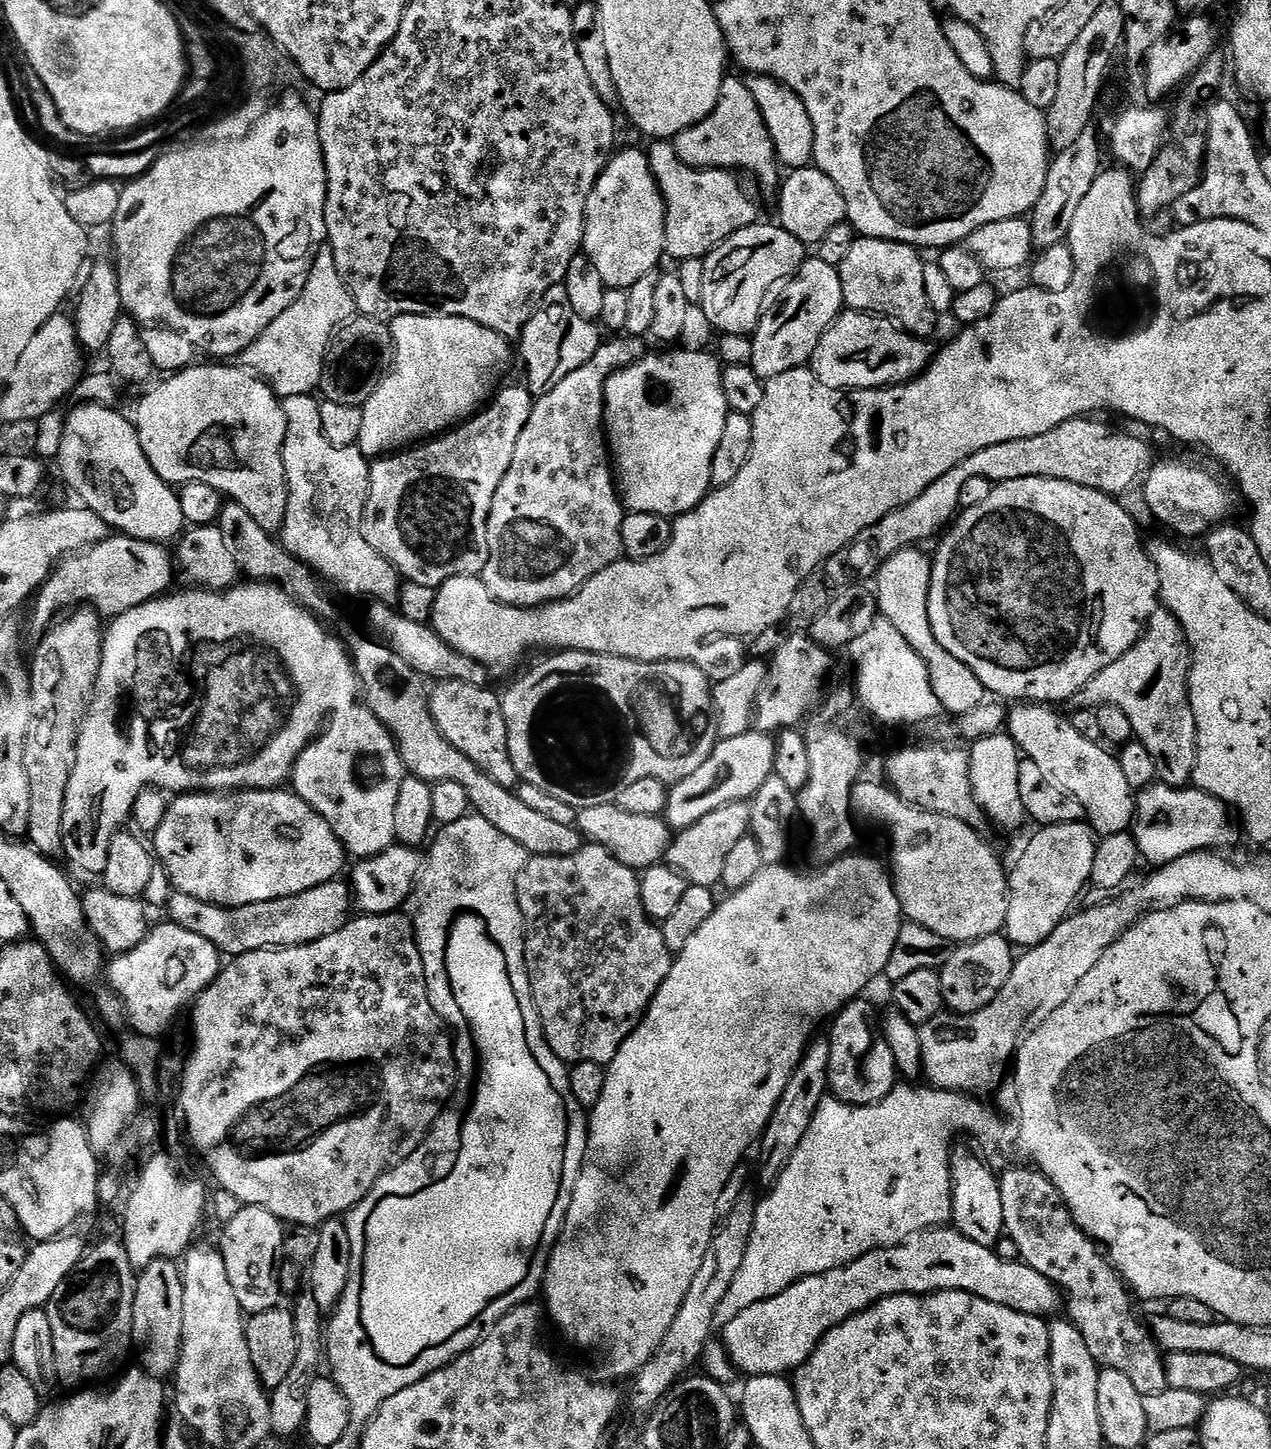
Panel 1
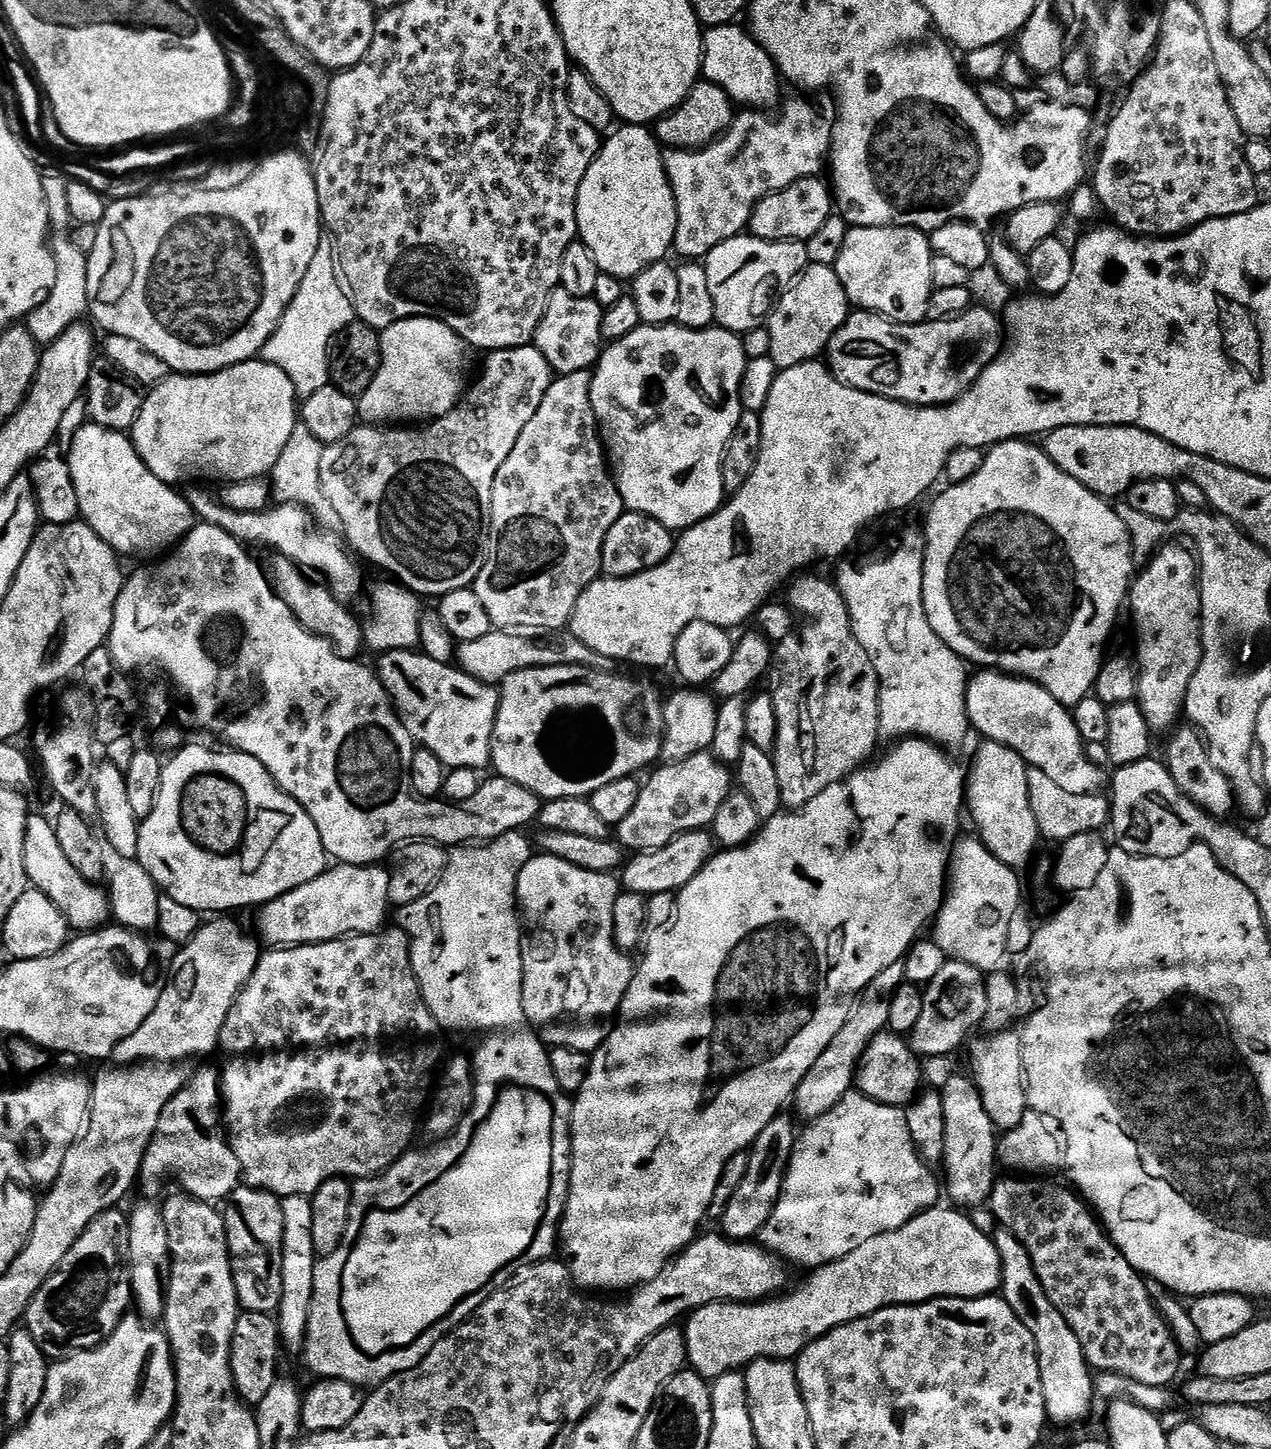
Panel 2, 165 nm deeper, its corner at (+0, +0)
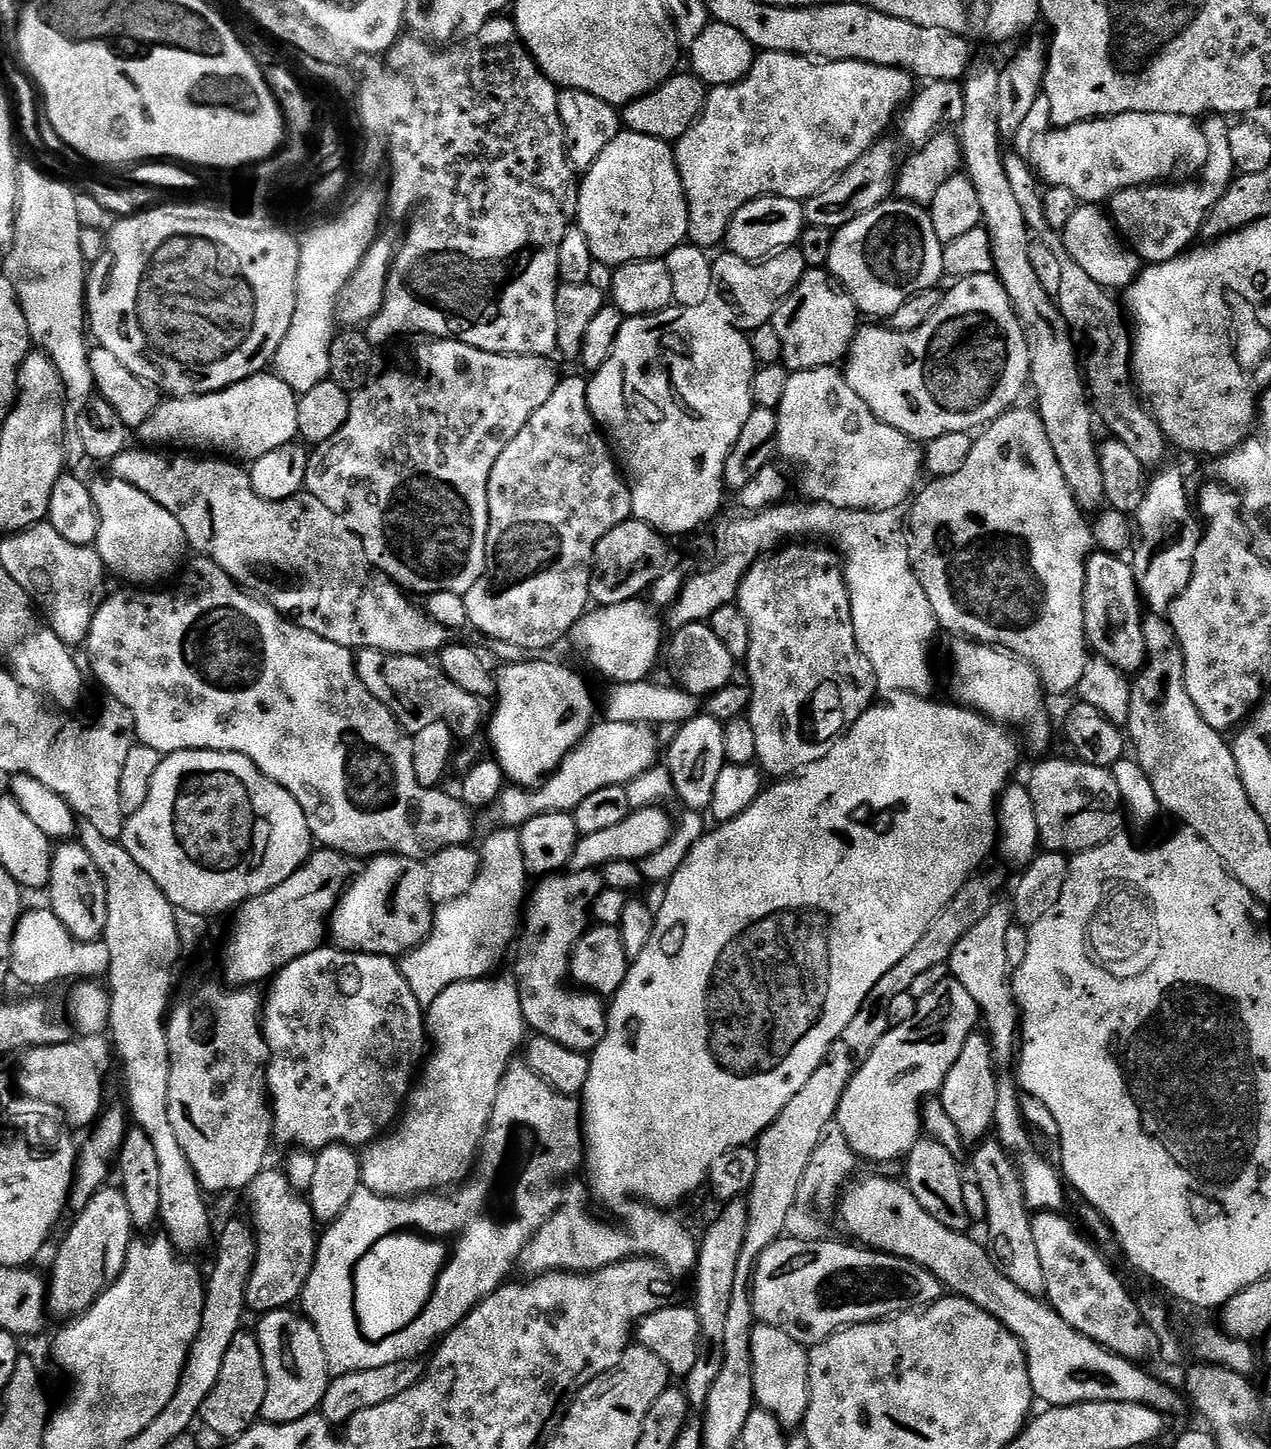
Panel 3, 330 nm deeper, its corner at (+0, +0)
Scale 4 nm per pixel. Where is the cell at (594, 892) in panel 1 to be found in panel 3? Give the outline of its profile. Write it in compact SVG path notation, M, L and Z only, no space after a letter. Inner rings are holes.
M568 870L563 874L549 874L537 884L540 885L531 889L522 916L514 973L524 1023L537 1036L550 1038L575 1052L591 1054L608 1033L605 1001L592 991L576 986L567 988L564 978L569 975L569 960L576 943L590 928L590 902L598 898L602 876L596 870Z

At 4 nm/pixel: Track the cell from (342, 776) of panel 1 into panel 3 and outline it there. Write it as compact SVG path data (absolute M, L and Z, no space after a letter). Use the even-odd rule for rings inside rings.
M196 558L196 561L183 569L184 577L180 580L177 588L172 588L169 592L152 592L156 590L136 590L140 592L116 592L107 597L101 603L99 610L94 614L92 625L88 631L86 641L86 649L88 648L88 664L92 667L92 672L96 675L96 680L112 695L111 699L119 704L121 708L132 715L132 730L135 739L141 744L150 746L154 750L158 750L161 754L170 752L182 752L191 750L194 752L243 752L245 756L249 756L258 766L258 770L264 776L269 776L275 784L280 784L289 792L290 795L298 802L298 806L302 806L302 810L306 814L306 822L312 831L313 841L317 845L325 848L335 848L337 852L343 852L349 857L364 856L363 858L372 858L380 853L399 854L401 856L411 856L413 860L423 861L425 858L431 858L436 853L441 852L446 846L454 846L455 844L468 844L472 836L472 816L473 813L466 807L462 801L455 795L447 796L444 790L440 788L423 788L421 784L414 778L414 766L406 759L406 732L401 728L399 722L394 718L394 714L382 702L378 702L378 698L374 698L374 694L370 694L366 690L364 683L358 678L356 673L356 658L353 649L338 646L338 642L326 642L326 638L318 638L318 634L314 634L310 630L300 628L291 619L285 618L275 608L271 608L269 604L265 604L263 600L255 595L249 594L245 589L241 588L231 580L222 570L222 566L218 566L214 561L207 558Z

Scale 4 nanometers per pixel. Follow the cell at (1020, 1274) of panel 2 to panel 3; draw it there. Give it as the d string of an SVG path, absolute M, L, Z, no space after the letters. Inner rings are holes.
M995 1138L985 1139L977 1148L980 1149L972 1156L971 1175L981 1187L986 1202L987 1243L992 1261L1002 1274L1006 1274L1006 1278L1010 1278L1010 1282L1014 1282L1014 1286L1018 1286L1018 1290L1026 1290L1026 1294L1037 1298L1043 1297L1046 1277L1042 1274L1042 1261L1038 1258L1038 1245L1034 1242L1032 1216L1024 1201L1024 1187L1017 1163Z

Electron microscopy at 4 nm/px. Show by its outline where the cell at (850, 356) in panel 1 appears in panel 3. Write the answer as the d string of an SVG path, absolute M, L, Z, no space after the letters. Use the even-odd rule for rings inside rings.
M962 276L953 284L956 285L941 295L934 314L930 314L920 328L898 332L891 326L861 327L848 348L842 368L854 394L866 402L868 409L879 420L917 442L929 442L955 432L971 433L972 428L983 429L1009 411L1019 401L1016 399L1023 394L1024 387L1027 389L1030 384L1032 359L1028 343L997 276Z

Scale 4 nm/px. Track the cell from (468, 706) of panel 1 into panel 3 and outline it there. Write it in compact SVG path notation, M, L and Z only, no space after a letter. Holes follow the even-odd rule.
M362 648L355 653L356 673L358 678L366 686L366 690L370 694L374 694L374 698L378 698L378 702L382 702L394 714L394 718L399 722L401 728L411 730L413 733L422 730L422 726L426 726L434 720L442 720L444 725L451 730L453 737L468 740L480 728L480 723L485 723L486 712L484 716L484 708L481 697L474 694L466 694L466 690L462 690L462 686L454 686L454 682L450 682L450 678L444 676L439 666L435 663L431 664L431 659L423 656L393 656L391 652L383 652L382 650L374 650L373 648Z

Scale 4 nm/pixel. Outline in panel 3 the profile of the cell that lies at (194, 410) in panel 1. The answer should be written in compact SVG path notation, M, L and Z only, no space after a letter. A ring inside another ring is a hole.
M265 370L221 392L165 399L140 425L139 443L144 446L173 444L176 450L195 450L236 462L251 462L297 439L299 405L298 394Z

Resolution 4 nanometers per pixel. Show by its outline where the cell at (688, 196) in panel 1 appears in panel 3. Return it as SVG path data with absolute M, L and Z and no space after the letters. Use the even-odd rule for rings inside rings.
M760 52L759 55L753 59L752 69L744 75L741 80L736 84L718 84L715 85L705 95L704 97L704 109L701 110L699 118L696 119L695 122L690 126L690 130L686 130L686 134L682 137L681 140L675 141L674 151L676 154L676 169L678 170L678 174L680 175L680 181L682 182L682 186L684 187L684 197L686 198L686 202L688 203L688 240L691 243L695 244L696 247L702 248L705 250L712 250L712 247L715 246L716 243L723 241L725 239L726 233L728 231L728 224L732 220L732 215L736 213L741 206L743 206L746 202L750 202L751 200L757 200L760 196L781 196L782 198L790 198L791 200L805 201L808 200L815 192L820 192L823 188L827 188L829 184L832 183L836 177L843 174L851 164L856 162L858 158L862 156L862 154L866 154L866 150L870 150L872 145L877 143L881 139L880 132L884 132L888 128L888 123L892 120L892 115L899 113L901 111L902 106L907 105L909 101L911 101L914 95L914 87L912 88L912 84L914 85L913 77L909 76L908 73L903 72L901 68L887 68L886 66L878 66L877 64L871 64L870 62L862 62L861 60L820 60L817 62L815 59L809 58L807 56L796 56L792 52Z

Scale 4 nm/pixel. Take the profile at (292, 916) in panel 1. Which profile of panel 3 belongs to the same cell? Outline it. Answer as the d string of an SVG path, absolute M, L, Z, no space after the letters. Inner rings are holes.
M380 854L365 864L331 914L331 943L346 952L403 957L423 944L432 929L434 905L428 896L428 868L411 856L399 854Z

